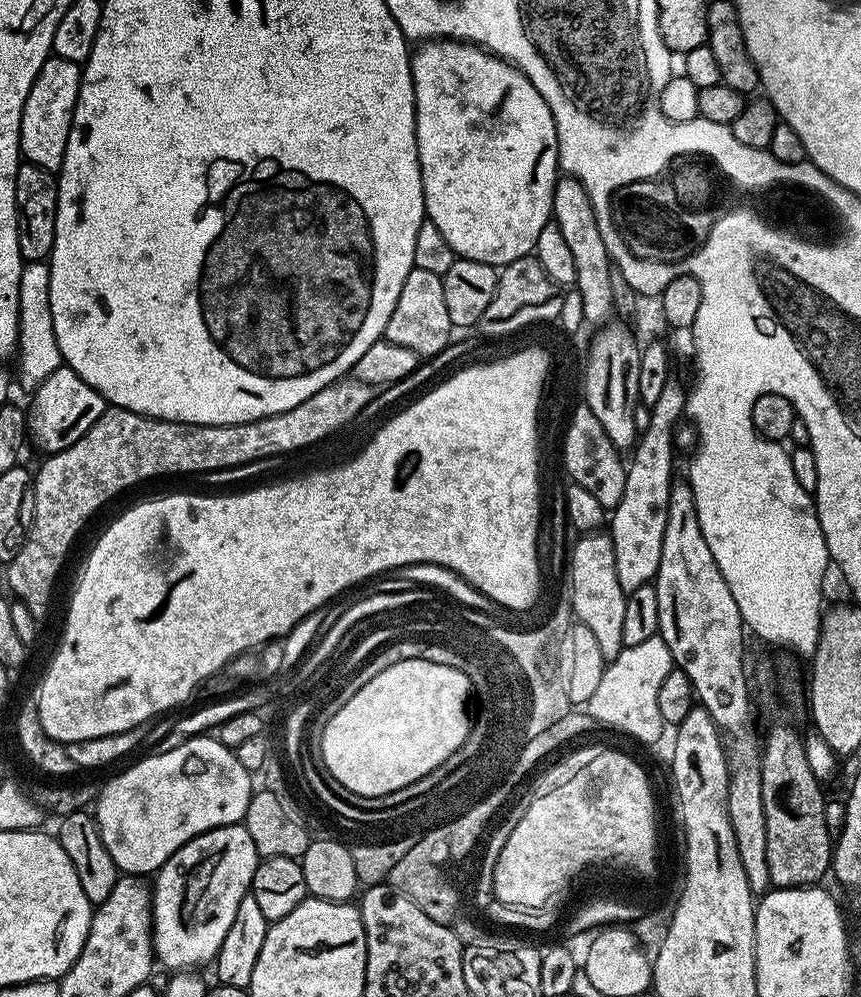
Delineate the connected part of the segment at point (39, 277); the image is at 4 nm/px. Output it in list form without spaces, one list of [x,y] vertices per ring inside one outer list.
[[[42,260],[25,263],[22,270],[22,282],[18,282],[18,312],[20,333],[16,339],[18,351],[14,361],[20,367],[20,384],[28,391],[35,393],[37,388],[64,364],[58,350],[58,338],[54,338],[54,318],[50,318],[50,270]]]

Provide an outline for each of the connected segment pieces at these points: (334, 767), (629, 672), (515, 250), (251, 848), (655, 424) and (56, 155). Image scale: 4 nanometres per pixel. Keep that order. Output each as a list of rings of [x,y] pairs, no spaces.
[[[429,660],[394,662],[394,666],[386,666],[386,670],[370,678],[358,694],[343,701],[327,722],[320,742],[325,765],[329,767],[330,774],[334,774],[334,778],[354,794],[381,796],[402,790],[402,786],[410,786],[442,766],[442,762],[446,762],[446,758],[466,742],[470,727],[468,694],[468,676],[462,670],[454,670],[454,666],[438,666],[438,662]]]
[[[659,634],[646,638],[646,642],[638,642],[638,646],[623,647],[616,659],[607,663],[602,674],[602,682],[598,682],[598,690],[594,690],[594,695],[588,699],[586,711],[592,715],[597,725],[605,724],[616,732],[625,732],[644,744],[654,743],[666,731],[662,714],[658,714],[658,690],[661,689],[666,674],[670,674],[673,667],[670,646],[666,646]]]
[[[426,40],[420,48],[411,53],[412,77],[416,91],[416,141],[418,142],[418,162],[422,170],[422,186],[424,187],[424,214],[427,223],[438,226],[438,231],[446,237],[446,242],[461,260],[486,262],[493,266],[503,266],[523,256],[535,253],[538,234],[542,234],[542,226],[552,220],[552,203],[554,202],[554,186],[558,179],[560,159],[558,158],[558,134],[554,126],[554,114],[550,106],[546,106],[546,98],[534,90],[534,82],[526,78],[515,64],[509,64],[501,56],[493,52],[485,52],[462,40]]]
[[[243,823],[203,832],[182,846],[155,873],[152,890],[152,950],[155,959],[167,970],[196,970],[199,964],[211,965],[222,946],[222,938],[238,914],[242,898],[250,895],[254,870],[261,862],[254,838]]]
[[[676,378],[669,379],[658,402],[650,407],[648,425],[643,425],[637,445],[627,465],[626,487],[622,501],[611,511],[608,535],[614,546],[616,576],[626,595],[639,586],[651,583],[657,574],[662,556],[662,537],[669,510],[670,490],[674,483],[672,462],[676,454],[675,436],[686,412],[686,388]]]
[[[53,54],[48,57],[42,70],[38,70],[38,78],[34,78],[30,94],[26,94],[20,127],[20,155],[27,163],[53,174],[59,173],[66,154],[74,106],[78,102],[81,71],[81,65]]]

